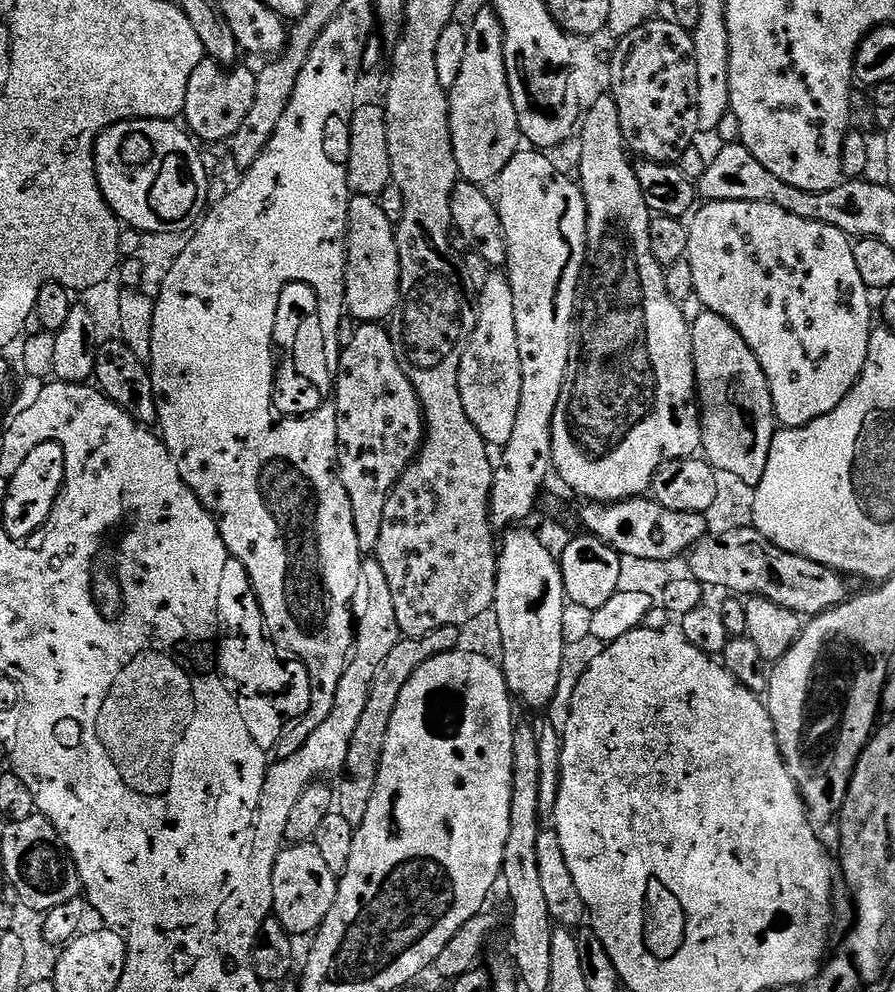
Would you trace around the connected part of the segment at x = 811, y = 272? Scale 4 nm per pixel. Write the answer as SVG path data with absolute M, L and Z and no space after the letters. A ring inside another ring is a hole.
M713 200L701 203L691 213L687 226L688 254L686 259L693 271L695 299L700 299L707 311L720 315L726 322L730 322L730 326L734 326L734 330L738 330L738 334L742 334L746 346L750 346L750 350L758 358L768 379L775 419L785 428L800 428L801 425L809 424L836 408L838 402L856 385L856 379L860 377L864 364L868 361L870 338L874 335L872 300L868 297L870 289L863 281L861 274L858 274L857 263L854 262L852 253L853 241L850 237L842 230L838 230L838 226L830 226L826 222L803 220L798 218L798 214L782 210L782 206L774 206L770 202L750 202L749 200Z

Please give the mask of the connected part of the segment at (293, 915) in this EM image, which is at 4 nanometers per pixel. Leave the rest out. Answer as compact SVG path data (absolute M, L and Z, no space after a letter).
M315 842L306 844L288 844L281 848L274 862L274 902L272 910L274 919L282 922L282 926L293 937L299 938L309 932L315 933L319 929L320 923L326 918L326 914L330 914L330 906L334 906L334 898L336 897L336 886L338 877L332 873L330 866L326 866L322 853L318 850Z

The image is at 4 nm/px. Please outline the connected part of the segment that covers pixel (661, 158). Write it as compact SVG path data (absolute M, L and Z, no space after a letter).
M671 18L647 20L638 30L619 37L612 49L610 95L618 106L624 143L629 153L659 164L676 164L687 148L697 143L698 122L698 66L695 65L693 33Z

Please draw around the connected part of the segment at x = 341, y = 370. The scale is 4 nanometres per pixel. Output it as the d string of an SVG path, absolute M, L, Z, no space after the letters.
M364 322L357 328L360 329L349 338L348 345L340 352L340 365L334 368L334 392L336 388L334 403L336 406L336 425L338 426L336 462L340 473L340 481L346 490L346 494L350 498L350 510L354 514L354 530L358 534L358 546L360 547L361 553L372 554L376 551L378 530L381 526L381 516L385 506L385 500L389 492L391 492L392 487L396 485L398 477L408 469L408 465L412 463L412 459L414 459L416 453L420 451L420 445L424 442L424 412L420 409L420 400L417 397L414 386L406 378L406 374L394 354L391 331L380 322Z

